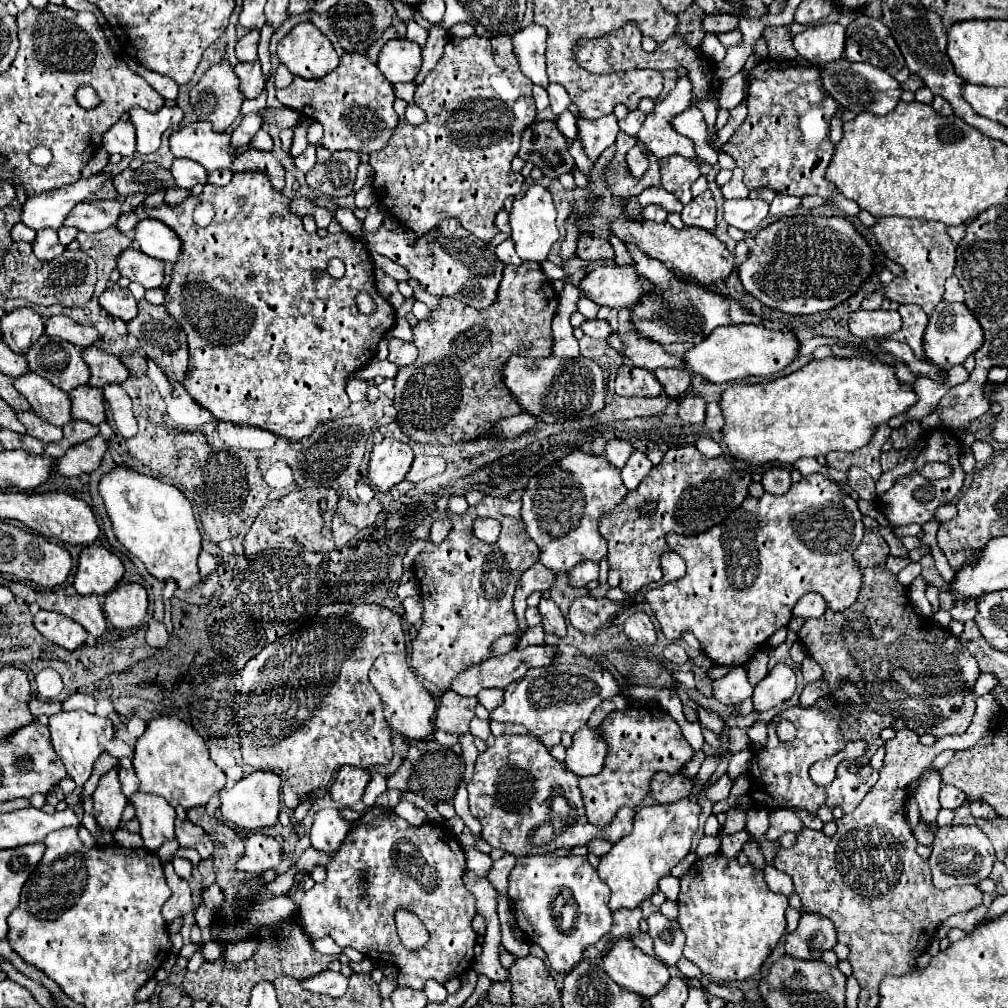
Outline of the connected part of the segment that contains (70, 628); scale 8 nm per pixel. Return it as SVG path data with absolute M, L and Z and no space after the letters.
M39 610L33 618L33 624L47 640L51 640L67 650L75 650L75 648L83 646L87 640L87 632L83 630L83 626L79 626L75 620L59 614L59 612Z

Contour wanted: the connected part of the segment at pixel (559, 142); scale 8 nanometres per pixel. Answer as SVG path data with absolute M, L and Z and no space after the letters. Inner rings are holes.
M543 120L531 124L521 136L519 158L533 160L537 166L549 170L543 172L547 178L559 178L575 168L573 158L567 152L567 140L553 120Z

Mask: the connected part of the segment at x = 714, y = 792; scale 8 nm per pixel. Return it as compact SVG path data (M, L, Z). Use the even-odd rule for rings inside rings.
M723 774L717 782L713 782L713 784L709 784L709 786L703 786L703 788L697 788L697 778L695 778L695 776L691 778L691 782L693 782L693 792L695 792L695 796L705 796L705 798L711 800L711 802L721 802L721 800L725 800L725 798L729 796L731 786L733 786L727 774Z

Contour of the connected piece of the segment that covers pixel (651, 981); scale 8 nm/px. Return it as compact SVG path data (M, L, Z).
M617 940L601 966L613 982L645 998L663 990L671 978L669 968L659 958L641 952L631 940Z

